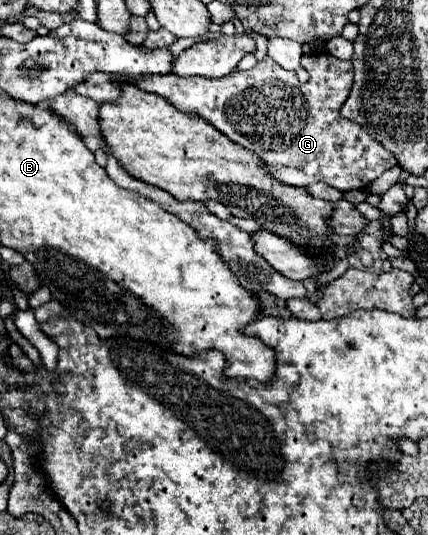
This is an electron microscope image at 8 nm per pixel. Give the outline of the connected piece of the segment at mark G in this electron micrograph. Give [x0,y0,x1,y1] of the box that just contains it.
[137,53,395,191]

